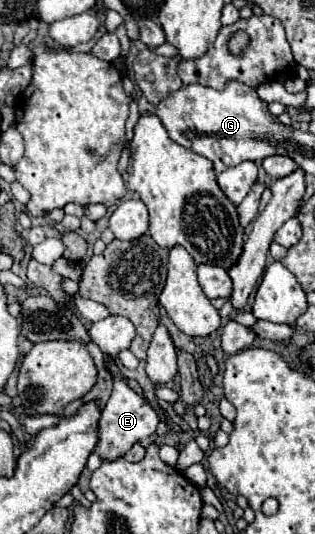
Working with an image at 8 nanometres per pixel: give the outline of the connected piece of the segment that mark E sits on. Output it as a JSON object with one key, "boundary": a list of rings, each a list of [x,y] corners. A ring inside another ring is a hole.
{"boundary":[[[109,357],[109,365],[107,367],[109,367],[111,375],[115,375],[115,387],[113,387],[113,393],[111,393],[107,405],[103,407],[103,415],[101,415],[101,421],[99,421],[101,437],[99,437],[99,443],[95,447],[95,453],[99,453],[105,461],[113,461],[113,459],[123,457],[135,443],[151,437],[161,419],[159,419],[157,411],[145,401],[143,395],[139,395],[133,389],[129,389],[123,373],[121,373],[121,377],[117,377],[119,365],[117,365],[117,361],[113,357]]]}

